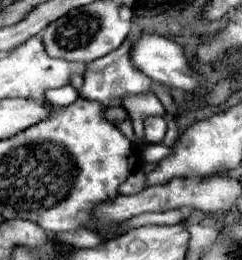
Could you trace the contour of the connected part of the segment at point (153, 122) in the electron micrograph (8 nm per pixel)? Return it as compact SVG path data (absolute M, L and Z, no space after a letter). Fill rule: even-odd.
M152 116L146 120L144 124L146 132L144 132L144 142L146 144L158 144L164 140L164 134L166 134L166 120L164 116Z

